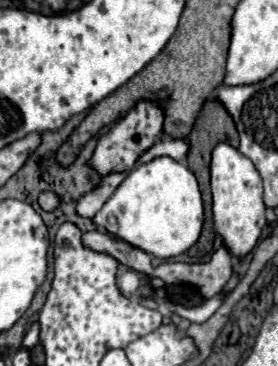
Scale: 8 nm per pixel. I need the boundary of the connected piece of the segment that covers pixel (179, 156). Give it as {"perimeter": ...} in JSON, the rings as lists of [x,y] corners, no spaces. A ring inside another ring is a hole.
{"perimeter":[[[166,137],[164,141],[160,141],[160,143],[156,143],[152,149],[148,149],[148,153],[144,153],[144,157],[140,157],[140,161],[136,163],[136,165],[140,165],[140,163],[144,163],[144,161],[150,161],[150,159],[154,159],[154,157],[162,157],[162,155],[168,155],[168,157],[172,157],[174,161],[184,161],[186,159],[186,155],[188,155],[188,143],[184,141],[184,139],[172,139],[172,137]]]}

